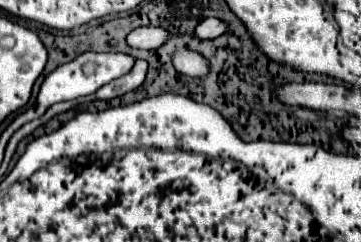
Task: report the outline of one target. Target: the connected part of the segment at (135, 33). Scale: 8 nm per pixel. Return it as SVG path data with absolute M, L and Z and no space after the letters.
M137 27L127 35L127 45L135 49L157 49L161 47L169 35L157 27Z

